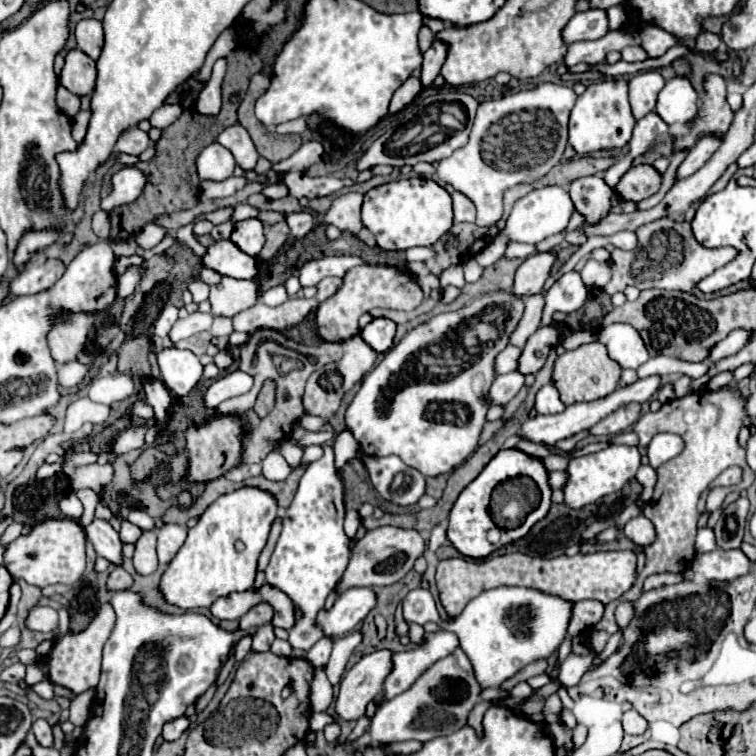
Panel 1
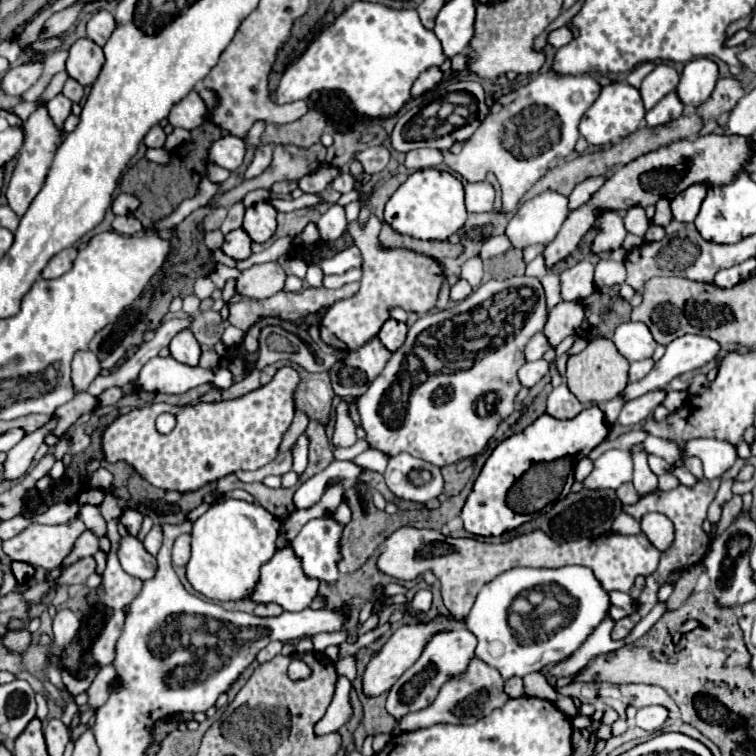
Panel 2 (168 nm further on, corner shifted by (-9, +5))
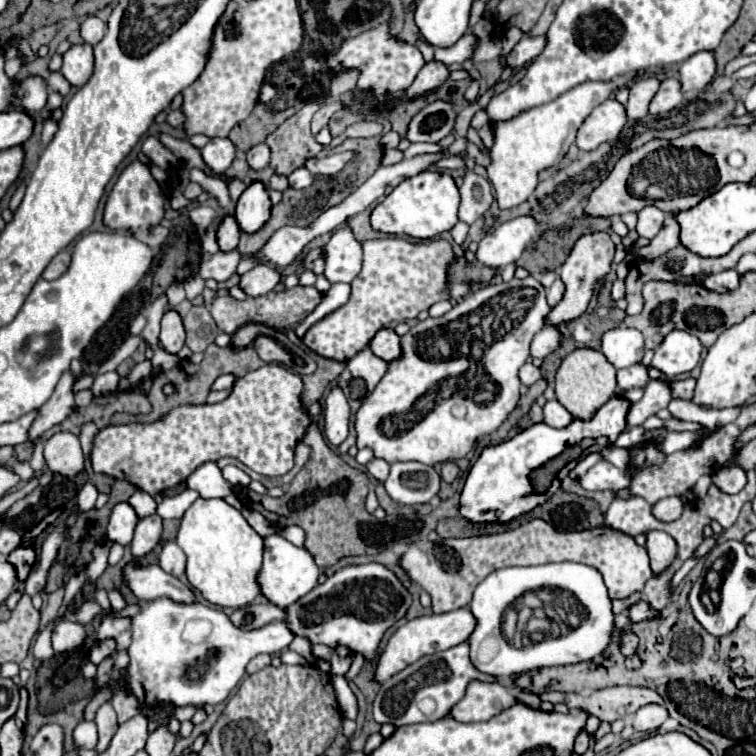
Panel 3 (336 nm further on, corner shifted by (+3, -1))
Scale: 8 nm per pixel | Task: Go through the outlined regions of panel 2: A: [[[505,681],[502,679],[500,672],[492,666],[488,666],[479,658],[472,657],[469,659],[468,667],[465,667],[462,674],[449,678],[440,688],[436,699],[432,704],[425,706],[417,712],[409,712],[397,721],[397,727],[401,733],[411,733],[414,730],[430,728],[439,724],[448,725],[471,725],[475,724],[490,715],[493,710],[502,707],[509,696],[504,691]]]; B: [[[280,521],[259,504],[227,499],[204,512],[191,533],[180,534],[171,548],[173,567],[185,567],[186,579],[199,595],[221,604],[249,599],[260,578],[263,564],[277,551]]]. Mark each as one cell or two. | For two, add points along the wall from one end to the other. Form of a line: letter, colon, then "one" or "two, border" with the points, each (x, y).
A: one
B: two, border (191, 533), (190, 554), (185, 567)

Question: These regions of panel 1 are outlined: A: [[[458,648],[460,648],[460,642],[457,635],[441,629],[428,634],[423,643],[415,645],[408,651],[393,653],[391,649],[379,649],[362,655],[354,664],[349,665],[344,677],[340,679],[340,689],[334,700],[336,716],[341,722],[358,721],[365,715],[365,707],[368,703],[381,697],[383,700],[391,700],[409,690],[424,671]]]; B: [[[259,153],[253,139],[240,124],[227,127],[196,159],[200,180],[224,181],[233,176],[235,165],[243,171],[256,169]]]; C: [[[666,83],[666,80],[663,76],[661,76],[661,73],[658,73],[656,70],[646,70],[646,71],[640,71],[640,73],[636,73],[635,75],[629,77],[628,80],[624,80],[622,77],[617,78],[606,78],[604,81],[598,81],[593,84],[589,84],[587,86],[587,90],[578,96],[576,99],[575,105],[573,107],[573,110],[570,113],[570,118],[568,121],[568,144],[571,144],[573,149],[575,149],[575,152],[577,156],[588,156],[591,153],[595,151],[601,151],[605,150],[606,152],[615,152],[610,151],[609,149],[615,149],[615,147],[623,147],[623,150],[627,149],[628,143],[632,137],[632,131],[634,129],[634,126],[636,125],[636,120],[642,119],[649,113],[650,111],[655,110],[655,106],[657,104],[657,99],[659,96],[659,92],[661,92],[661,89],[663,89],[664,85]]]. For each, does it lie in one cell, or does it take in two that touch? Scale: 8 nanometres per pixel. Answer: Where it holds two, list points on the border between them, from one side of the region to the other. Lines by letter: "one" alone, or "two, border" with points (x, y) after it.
A: two, border (394, 653), (392, 655), (390, 672), (383, 683), (382, 697)
B: two, border (215, 140), (230, 152), (236, 164)
C: two, border (628, 80), (627, 97), (632, 116), (635, 120)

